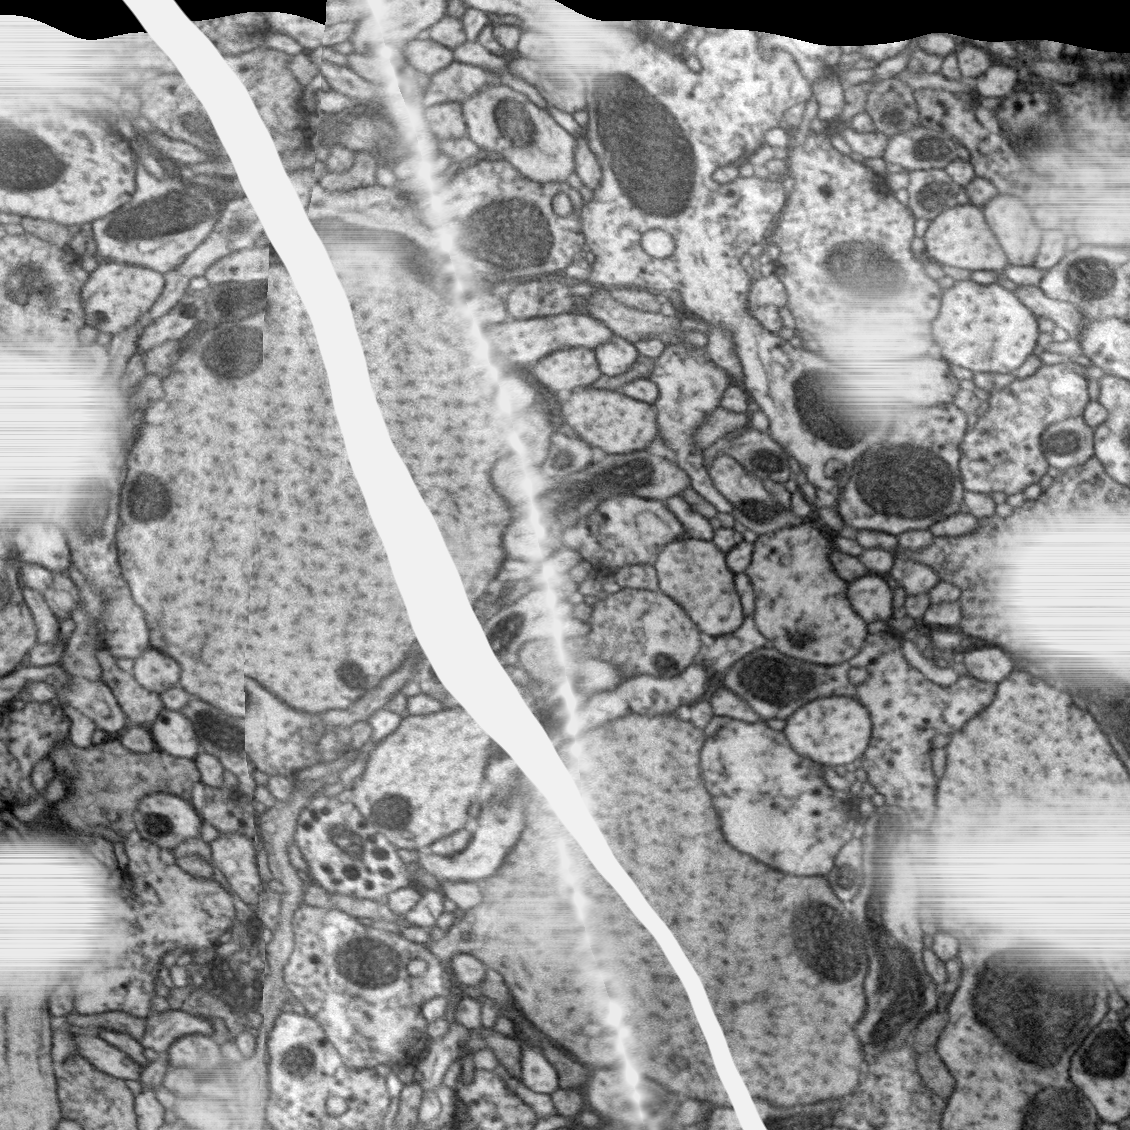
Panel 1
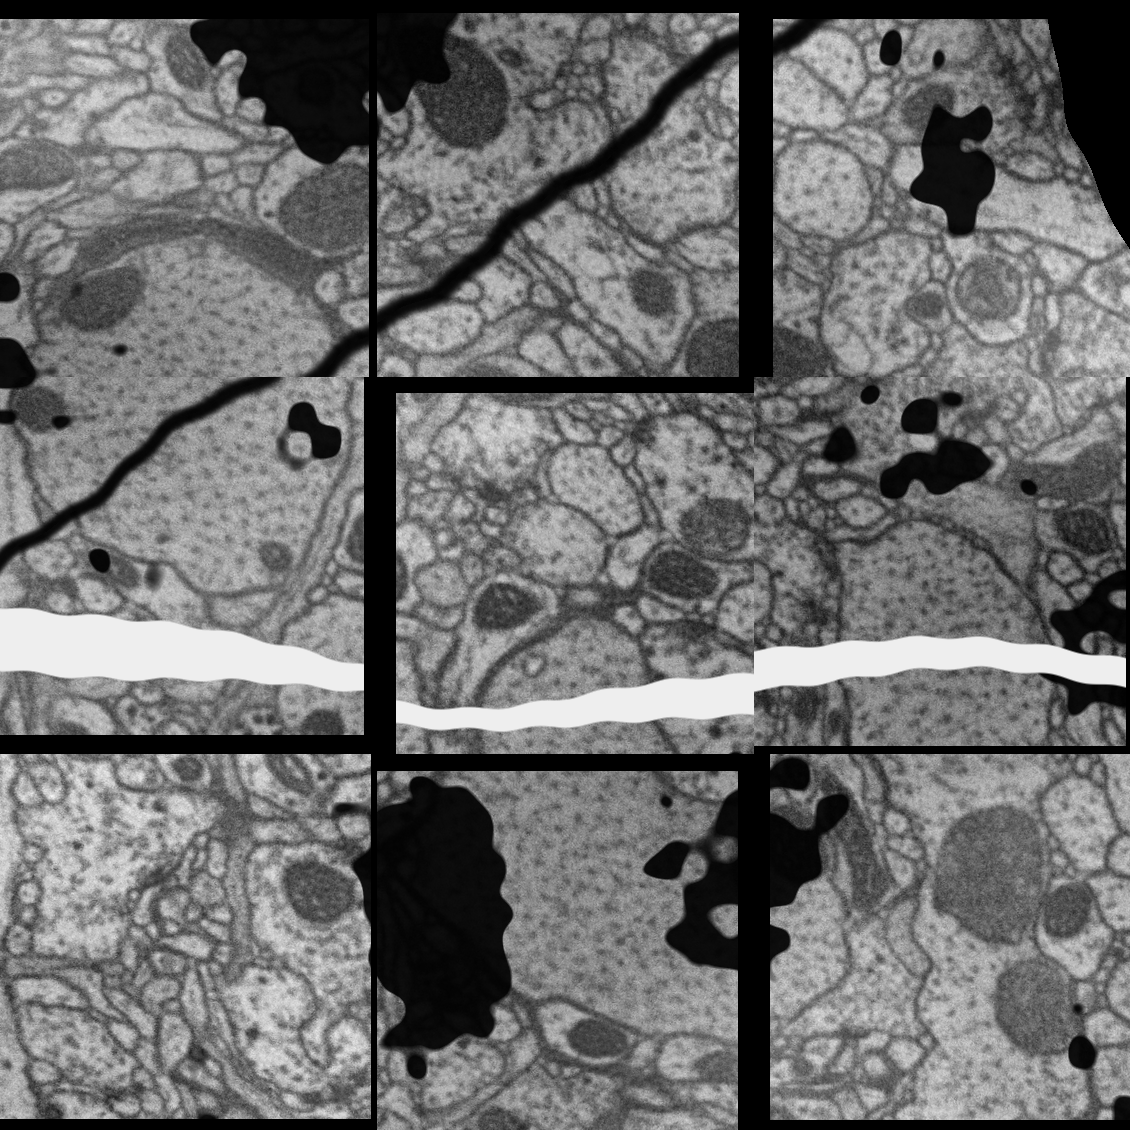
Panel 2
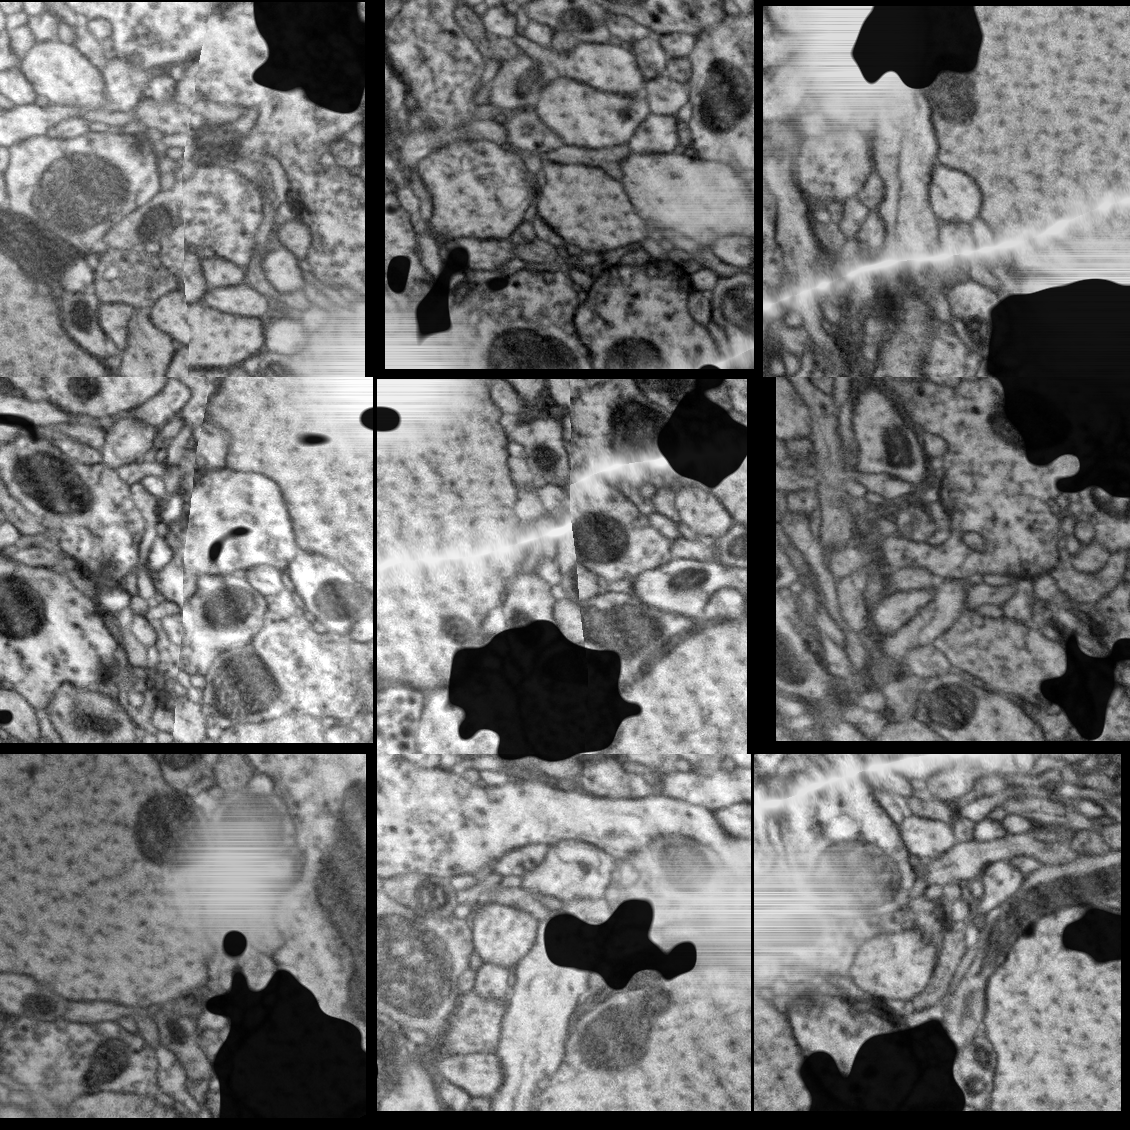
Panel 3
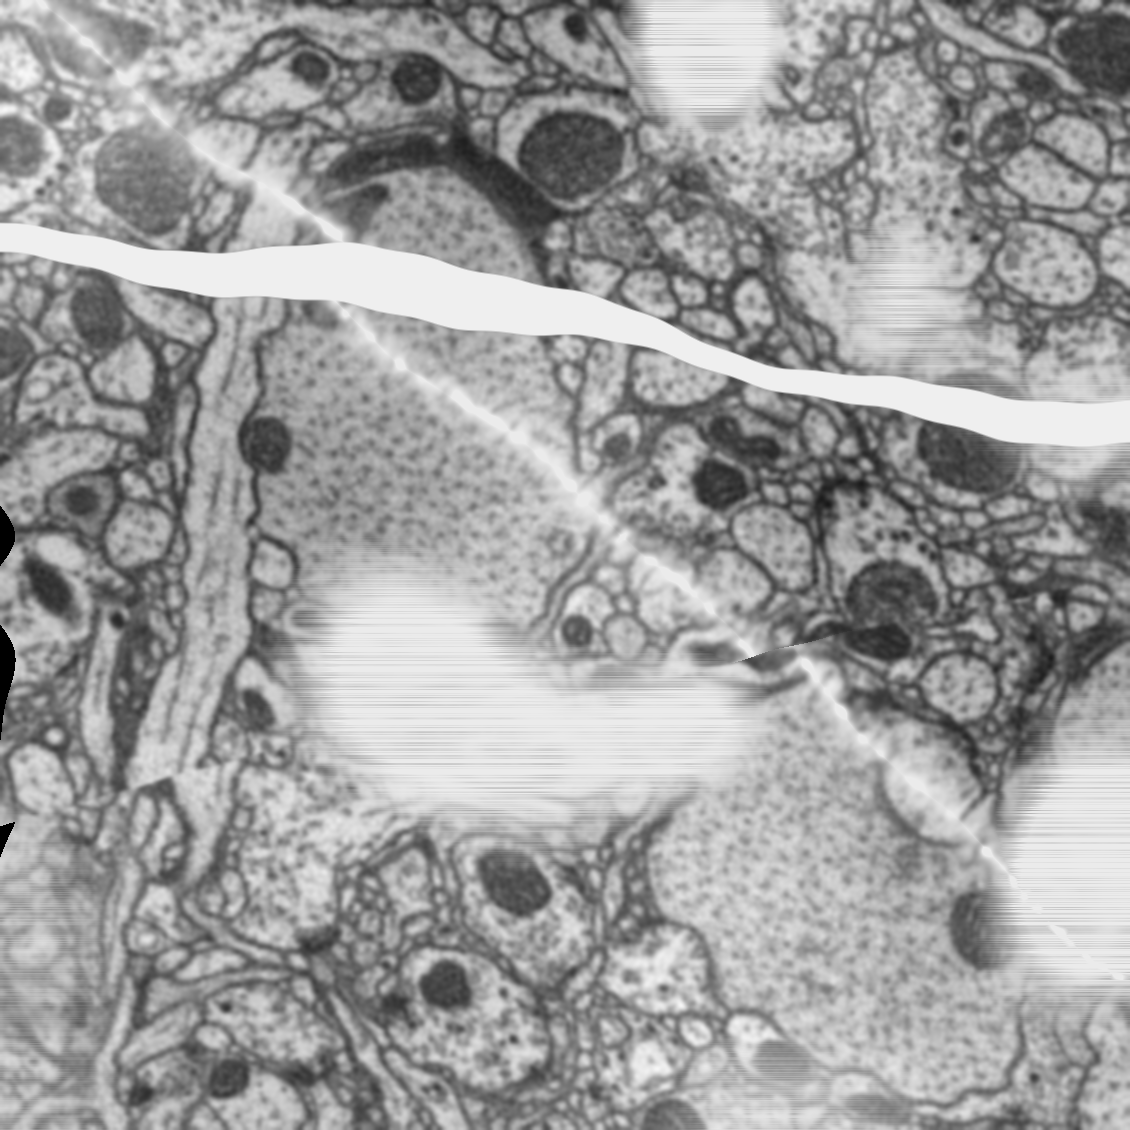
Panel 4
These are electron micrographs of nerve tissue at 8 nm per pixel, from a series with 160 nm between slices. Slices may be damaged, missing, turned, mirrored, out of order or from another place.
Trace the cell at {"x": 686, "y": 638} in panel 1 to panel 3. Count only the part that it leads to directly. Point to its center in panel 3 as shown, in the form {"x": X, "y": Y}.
{"x": 698, "y": 511}

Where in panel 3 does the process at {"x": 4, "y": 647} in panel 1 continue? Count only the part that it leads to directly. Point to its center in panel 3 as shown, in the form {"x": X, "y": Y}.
{"x": 835, "y": 168}

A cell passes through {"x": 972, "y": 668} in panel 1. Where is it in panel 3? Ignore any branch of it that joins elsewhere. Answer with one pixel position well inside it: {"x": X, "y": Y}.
{"x": 999, "y": 880}

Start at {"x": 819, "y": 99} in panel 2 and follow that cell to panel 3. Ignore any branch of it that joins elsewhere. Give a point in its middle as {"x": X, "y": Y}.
{"x": 584, "y": 117}

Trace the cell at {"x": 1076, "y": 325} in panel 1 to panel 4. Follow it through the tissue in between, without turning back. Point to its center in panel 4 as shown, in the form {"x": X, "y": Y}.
{"x": 1080, "y": 222}

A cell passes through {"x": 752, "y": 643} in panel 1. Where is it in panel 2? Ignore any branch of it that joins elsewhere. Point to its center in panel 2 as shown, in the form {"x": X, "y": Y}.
{"x": 623, "y": 563}

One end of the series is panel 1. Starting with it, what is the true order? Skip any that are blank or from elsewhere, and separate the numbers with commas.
1, 2, 4, 3

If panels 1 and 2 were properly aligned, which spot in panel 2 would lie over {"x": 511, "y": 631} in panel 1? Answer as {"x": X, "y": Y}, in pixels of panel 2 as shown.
{"x": 401, "y": 558}

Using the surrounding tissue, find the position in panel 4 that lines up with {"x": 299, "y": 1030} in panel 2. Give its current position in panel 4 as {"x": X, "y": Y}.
{"x": 488, "y": 1022}

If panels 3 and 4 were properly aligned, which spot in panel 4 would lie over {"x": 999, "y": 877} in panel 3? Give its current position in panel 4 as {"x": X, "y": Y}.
{"x": 1076, "y": 603}

